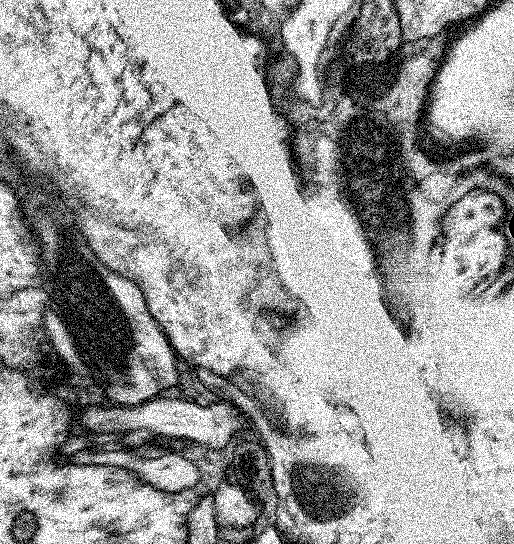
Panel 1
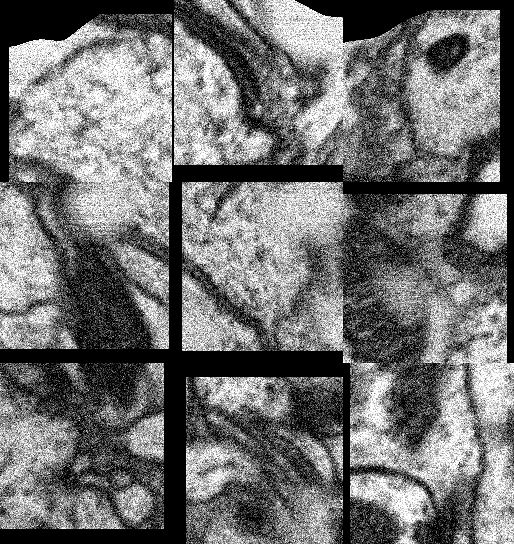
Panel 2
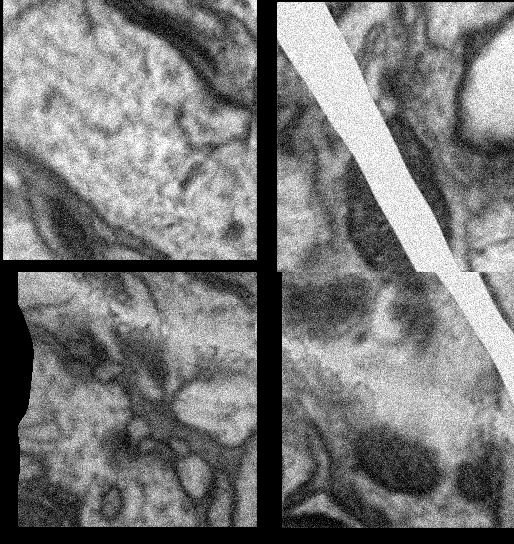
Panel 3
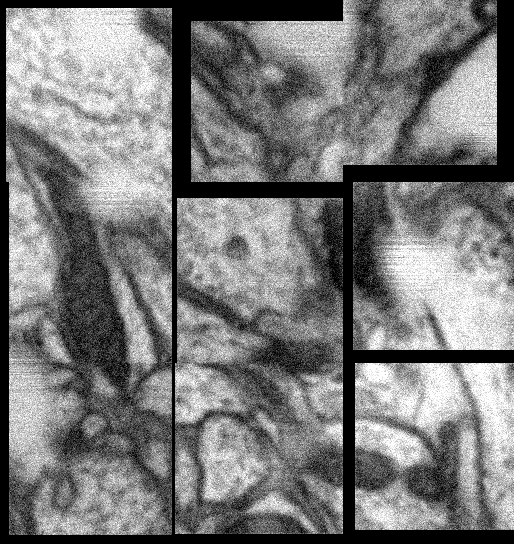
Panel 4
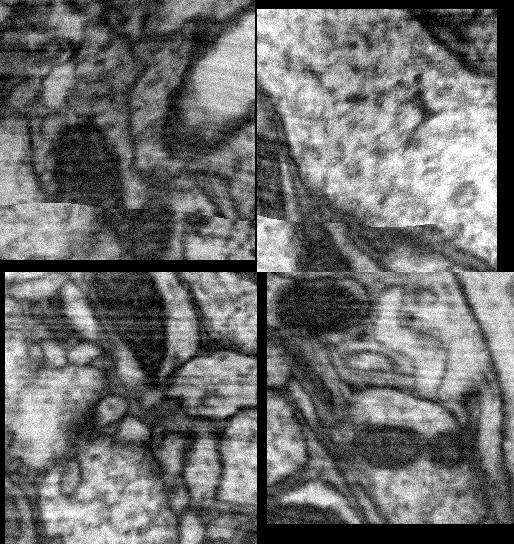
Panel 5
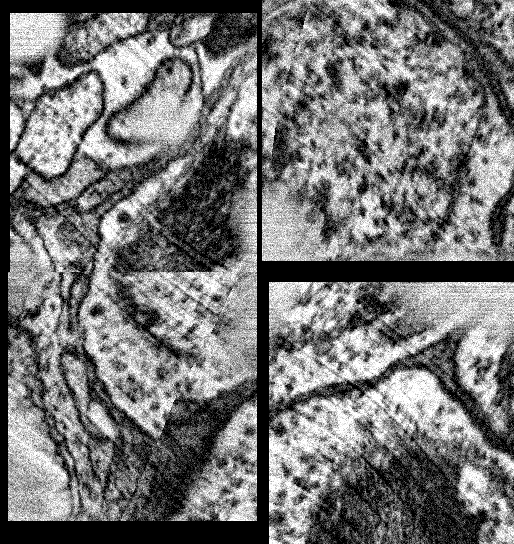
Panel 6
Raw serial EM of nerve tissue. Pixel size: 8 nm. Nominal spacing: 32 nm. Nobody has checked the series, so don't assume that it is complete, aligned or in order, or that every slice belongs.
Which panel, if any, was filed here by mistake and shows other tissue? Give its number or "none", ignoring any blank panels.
6

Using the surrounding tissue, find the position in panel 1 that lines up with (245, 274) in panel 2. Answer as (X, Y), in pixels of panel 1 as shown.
(205, 227)

